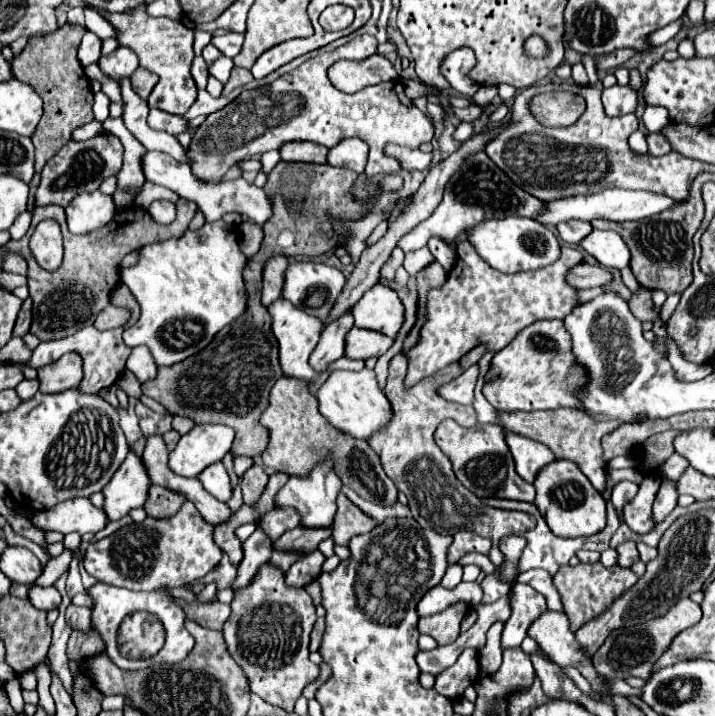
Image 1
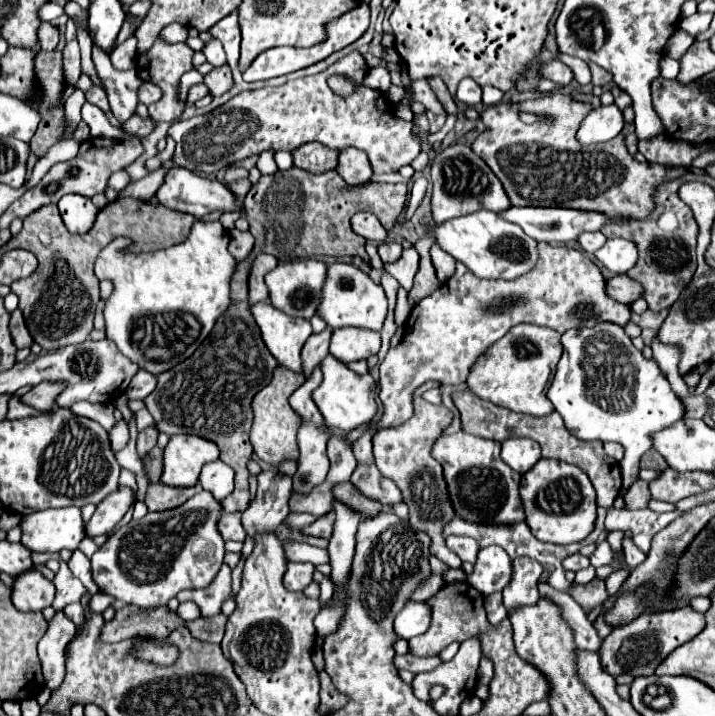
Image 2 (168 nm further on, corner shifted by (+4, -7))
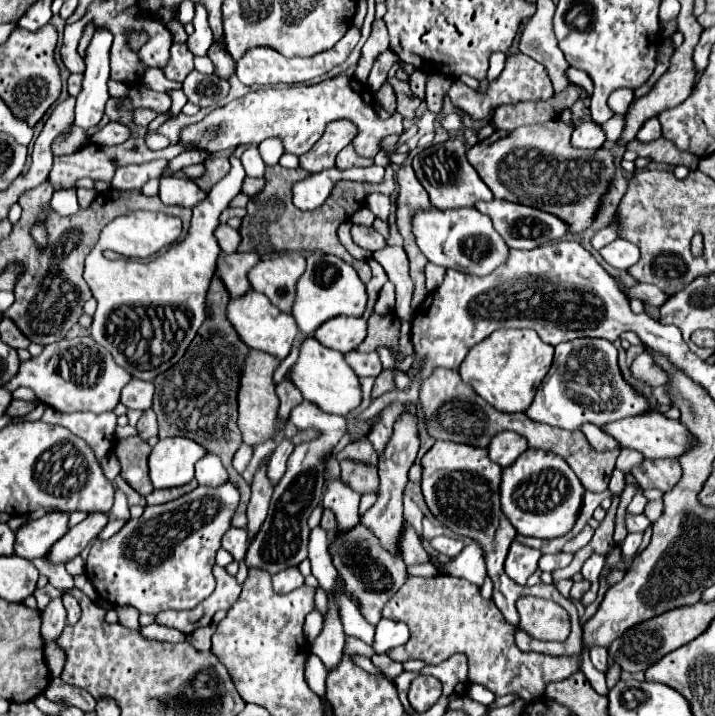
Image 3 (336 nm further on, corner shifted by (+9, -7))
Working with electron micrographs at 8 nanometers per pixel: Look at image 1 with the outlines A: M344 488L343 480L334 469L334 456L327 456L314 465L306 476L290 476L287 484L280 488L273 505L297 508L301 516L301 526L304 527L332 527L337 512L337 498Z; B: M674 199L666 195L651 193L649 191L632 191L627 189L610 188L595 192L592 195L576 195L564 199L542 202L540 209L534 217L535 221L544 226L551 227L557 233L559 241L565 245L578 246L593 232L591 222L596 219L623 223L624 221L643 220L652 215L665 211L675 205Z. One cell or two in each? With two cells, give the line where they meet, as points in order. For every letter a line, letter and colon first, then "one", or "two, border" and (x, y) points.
A: one
B: two, border (590, 222), (572, 219), (561, 222), (553, 229)

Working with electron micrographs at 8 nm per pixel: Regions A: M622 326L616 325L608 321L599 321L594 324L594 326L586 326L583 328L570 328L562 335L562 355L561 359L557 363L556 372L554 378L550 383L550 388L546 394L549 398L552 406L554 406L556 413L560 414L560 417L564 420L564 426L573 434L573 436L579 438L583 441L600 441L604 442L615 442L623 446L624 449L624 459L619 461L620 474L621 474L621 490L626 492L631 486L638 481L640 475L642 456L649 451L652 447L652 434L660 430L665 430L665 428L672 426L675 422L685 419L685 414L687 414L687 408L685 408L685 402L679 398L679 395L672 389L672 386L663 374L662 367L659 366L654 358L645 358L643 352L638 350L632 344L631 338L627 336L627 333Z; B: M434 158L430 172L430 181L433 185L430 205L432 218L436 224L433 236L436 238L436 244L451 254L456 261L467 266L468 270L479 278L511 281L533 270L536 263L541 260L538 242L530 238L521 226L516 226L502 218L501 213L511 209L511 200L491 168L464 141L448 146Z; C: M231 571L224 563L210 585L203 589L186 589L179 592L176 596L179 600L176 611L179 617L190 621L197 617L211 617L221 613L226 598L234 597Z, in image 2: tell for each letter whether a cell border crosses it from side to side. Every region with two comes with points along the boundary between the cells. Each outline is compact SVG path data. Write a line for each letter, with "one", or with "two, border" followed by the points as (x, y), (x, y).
A: one
B: two, border (500, 215), (494, 211), (482, 208), (466, 215), (459, 215), (439, 222), (436, 225)
C: two, border (179, 603), (185, 600), (193, 601), (198, 606), (200, 616)

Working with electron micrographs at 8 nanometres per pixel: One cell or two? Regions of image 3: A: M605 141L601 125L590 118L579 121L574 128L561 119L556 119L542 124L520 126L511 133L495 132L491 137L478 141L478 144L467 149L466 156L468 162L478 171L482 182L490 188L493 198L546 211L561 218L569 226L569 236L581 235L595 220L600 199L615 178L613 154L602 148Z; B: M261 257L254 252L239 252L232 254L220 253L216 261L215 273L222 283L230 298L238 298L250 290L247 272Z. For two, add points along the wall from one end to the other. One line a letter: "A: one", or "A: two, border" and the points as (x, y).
A: two, border (574, 128), (570, 134), (569, 142), (573, 147), (583, 149), (601, 147)
B: one

